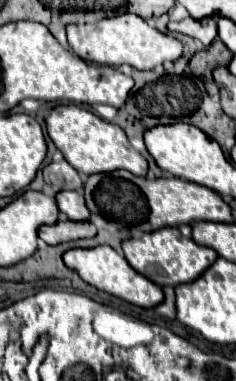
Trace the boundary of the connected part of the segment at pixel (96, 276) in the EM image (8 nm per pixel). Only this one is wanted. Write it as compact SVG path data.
M96 246L96 248L74 248L74 250L68 250L64 254L64 264L78 272L78 276L96 286L98 290L104 290L116 298L122 298L130 304L136 304L136 306L142 306L142 308L152 308L156 304L160 304L164 300L164 294L162 294L162 288L154 282L150 282L146 276L138 274L136 270L130 268L130 264L126 262L124 256L120 256L116 250L112 250L110 246Z

